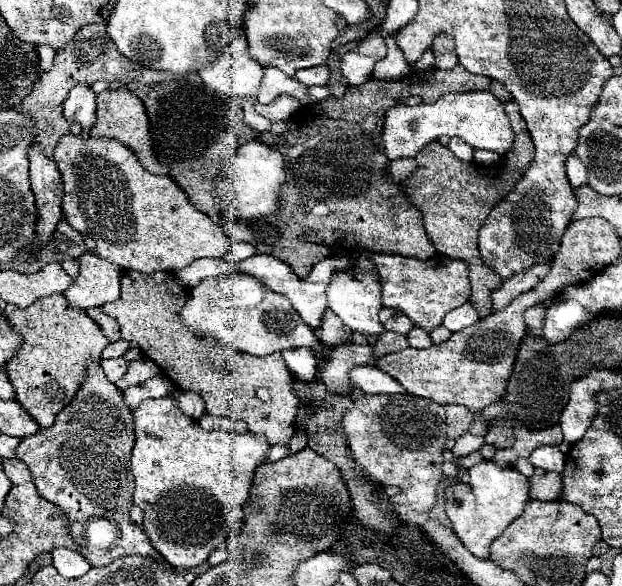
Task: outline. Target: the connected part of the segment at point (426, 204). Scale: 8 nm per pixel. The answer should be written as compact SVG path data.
M514 100L506 102L506 114L510 118L512 130L516 134L514 138L514 148L506 152L498 164L494 166L480 166L476 162L464 162L458 160L448 146L442 146L438 140L426 144L426 148L418 154L418 168L402 184L402 190L410 204L414 204L422 214L424 214L424 228L436 248L436 252L448 256L448 258L458 258L468 262L470 266L470 284L472 284L472 296L470 302L480 314L480 318L486 318L488 314L494 312L492 308L492 290L500 288L502 280L496 276L494 270L486 268L480 260L478 254L478 230L482 222L486 220L488 212L504 198L504 194L512 192L516 182L524 176L528 170L532 158L534 158L534 144L532 138L526 130L526 124L520 116L518 104Z

